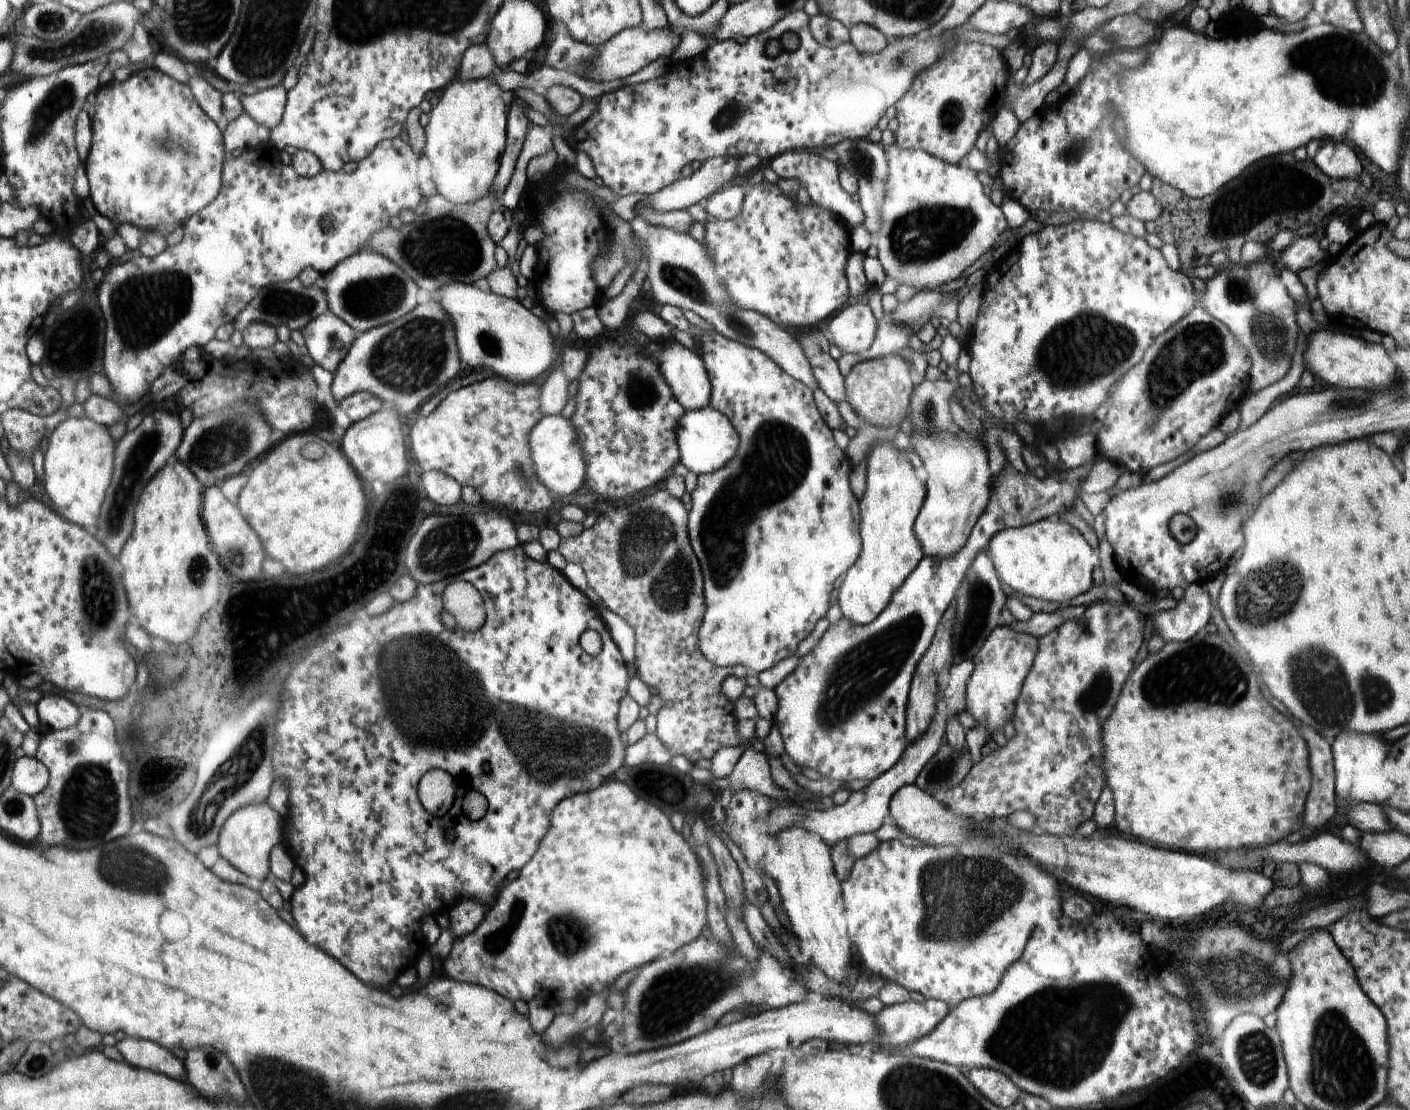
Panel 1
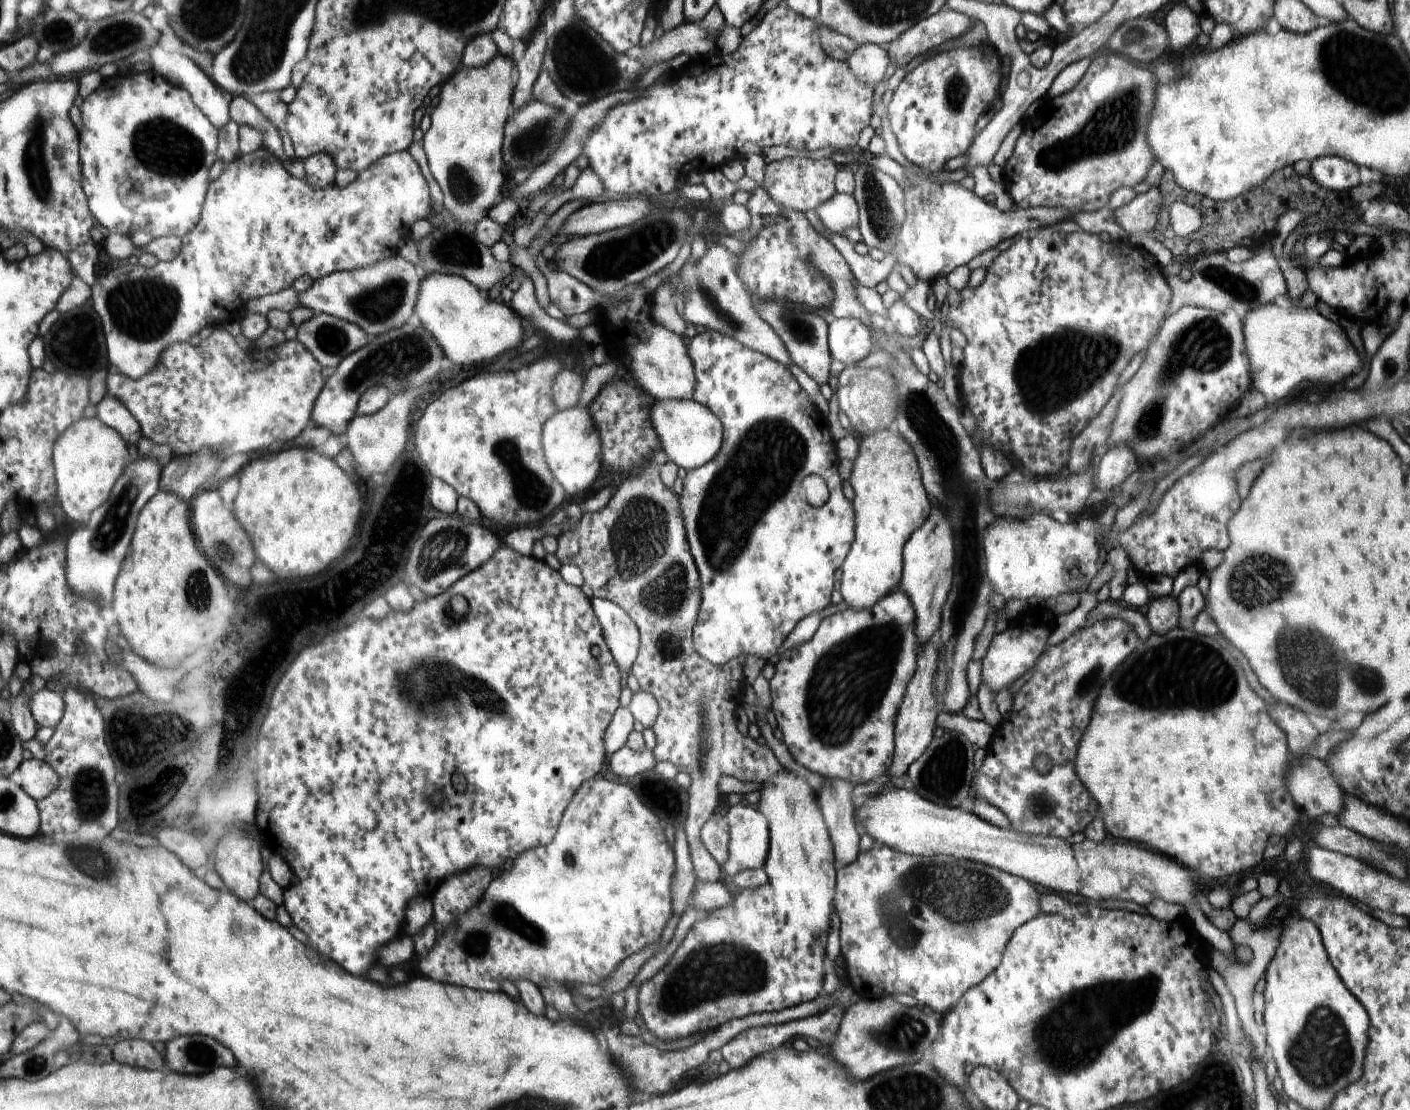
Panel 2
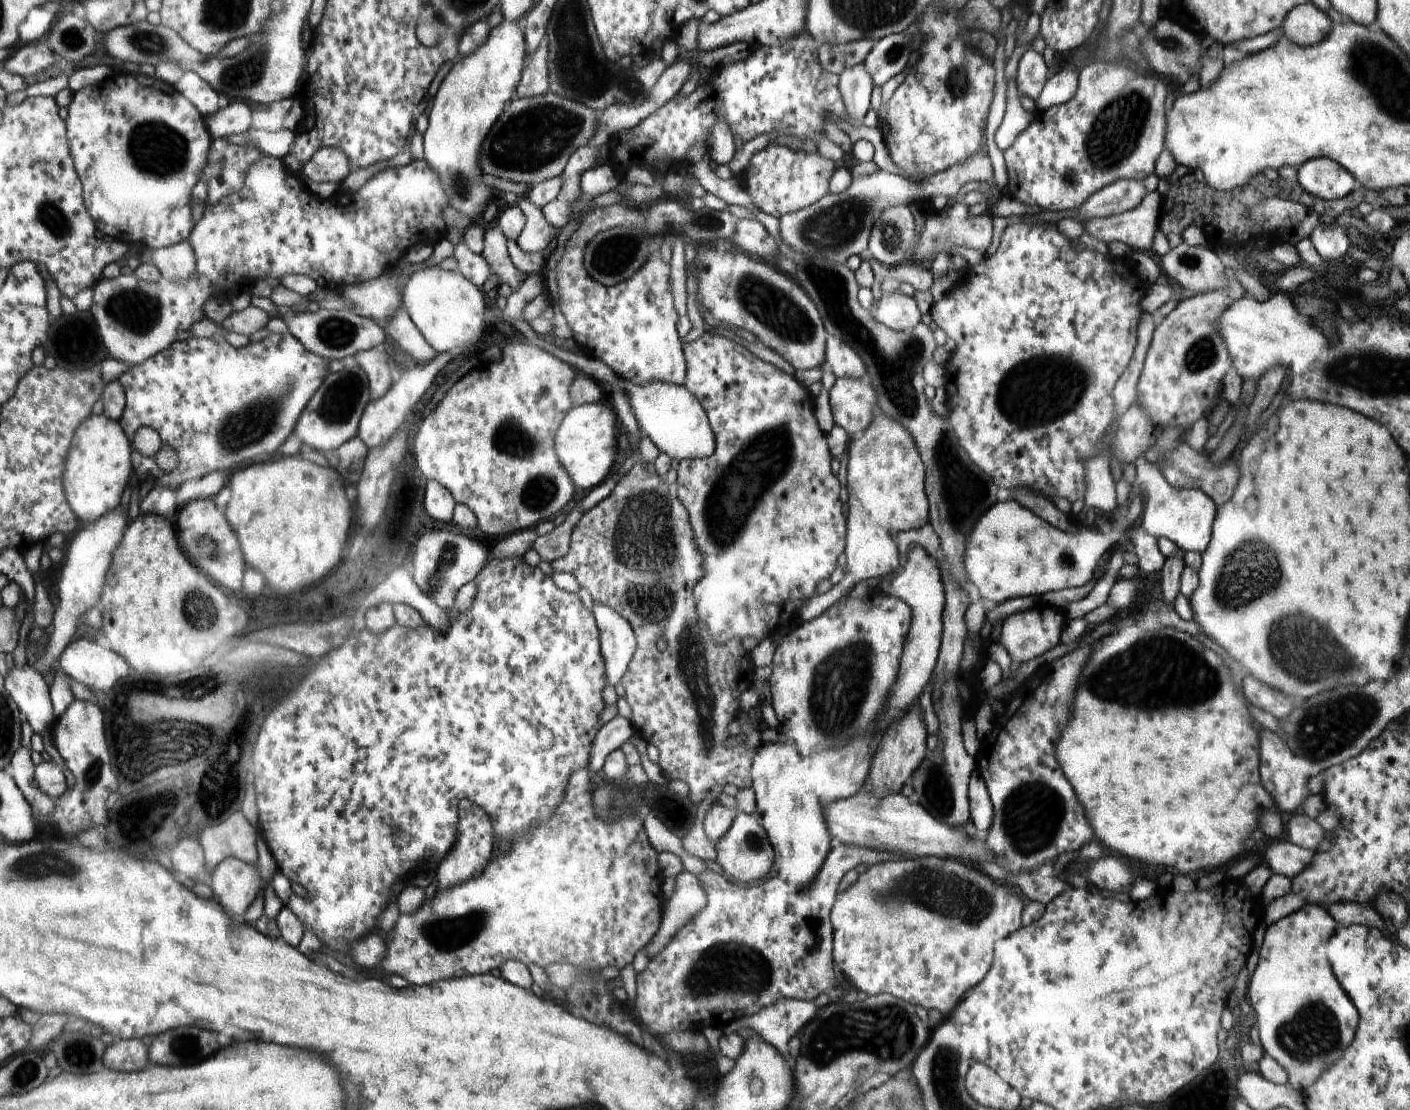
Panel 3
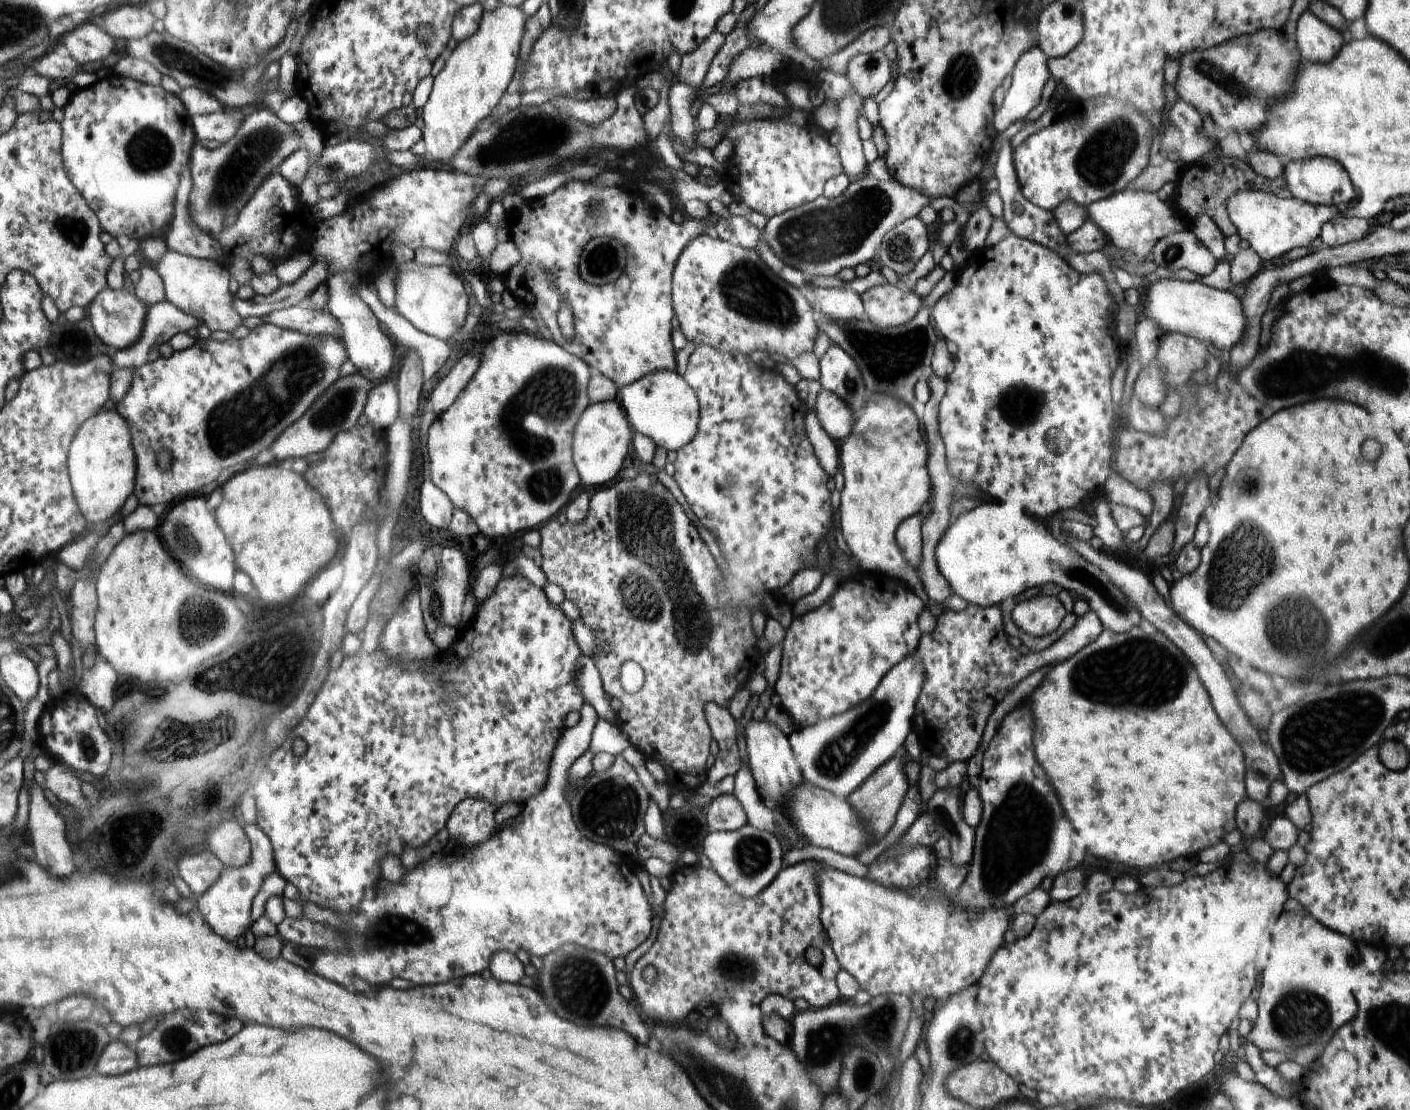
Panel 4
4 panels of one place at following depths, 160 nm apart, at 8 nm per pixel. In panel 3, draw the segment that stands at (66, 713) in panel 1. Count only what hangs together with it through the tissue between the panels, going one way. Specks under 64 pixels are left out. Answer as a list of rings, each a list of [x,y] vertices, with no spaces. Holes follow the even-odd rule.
[[[16,666],[7,678],[7,688],[24,712],[34,732],[44,734],[56,724],[52,690],[35,666]]]

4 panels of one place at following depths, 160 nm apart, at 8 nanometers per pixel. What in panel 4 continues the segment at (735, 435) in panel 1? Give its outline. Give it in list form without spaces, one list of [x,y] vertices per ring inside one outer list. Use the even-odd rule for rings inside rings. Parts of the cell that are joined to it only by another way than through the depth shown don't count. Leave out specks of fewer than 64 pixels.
[[[657,371],[632,382],[627,386],[618,386],[617,398],[627,410],[633,429],[648,436],[656,447],[667,452],[678,452],[690,444],[699,433],[699,398],[694,388],[677,372]]]

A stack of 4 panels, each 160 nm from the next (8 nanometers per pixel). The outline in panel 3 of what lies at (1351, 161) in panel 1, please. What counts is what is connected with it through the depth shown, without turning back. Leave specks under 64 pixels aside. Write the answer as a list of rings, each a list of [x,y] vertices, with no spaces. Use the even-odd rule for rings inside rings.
[[[1314,159],[1298,167],[1297,182],[1312,194],[1325,200],[1342,199],[1358,184],[1356,178],[1329,159]]]

